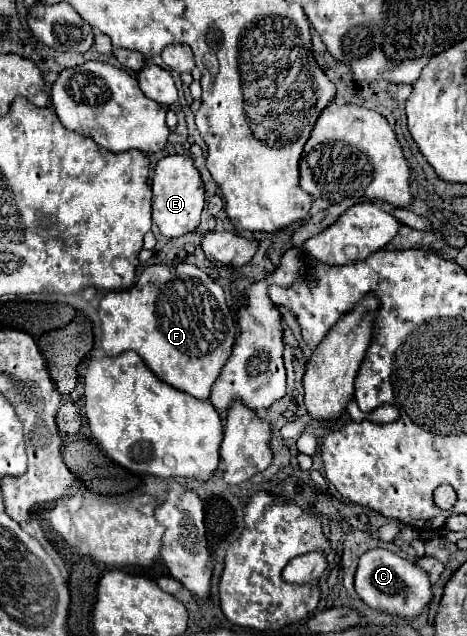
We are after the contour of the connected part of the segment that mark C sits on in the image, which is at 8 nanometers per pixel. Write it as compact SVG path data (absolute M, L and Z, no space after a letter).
M383 548L369 550L359 558L359 568L355 574L355 590L357 596L369 608L383 614L393 614L403 620L415 620L433 600L433 586L429 582L429 574L417 564Z

